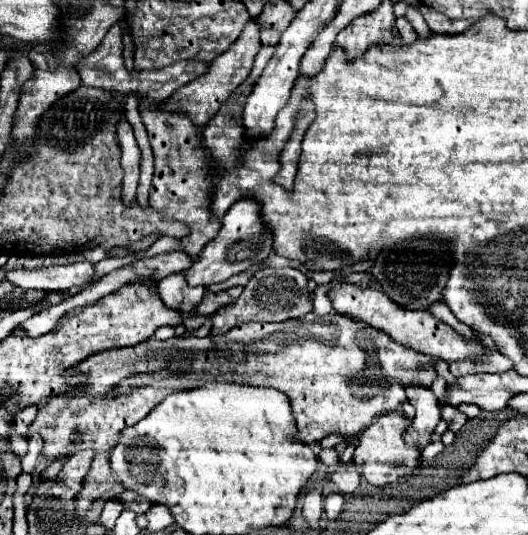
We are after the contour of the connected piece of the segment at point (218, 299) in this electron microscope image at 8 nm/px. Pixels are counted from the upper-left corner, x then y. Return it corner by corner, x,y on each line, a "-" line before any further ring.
234,286
234,288
228,288
224,292
218,292
218,294
206,294
200,302
200,306
196,308
196,314
204,314
208,316
210,312
216,312
218,308
226,306
226,304
232,304
234,300
238,300
238,296
242,294
242,286

